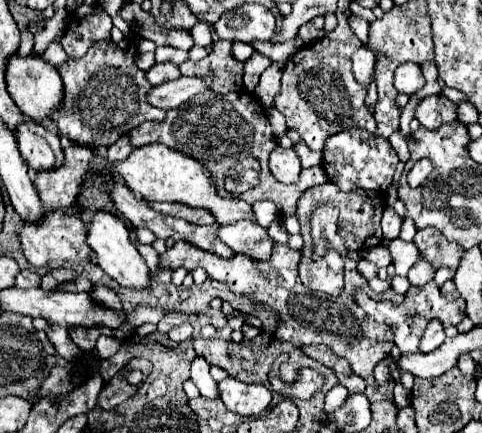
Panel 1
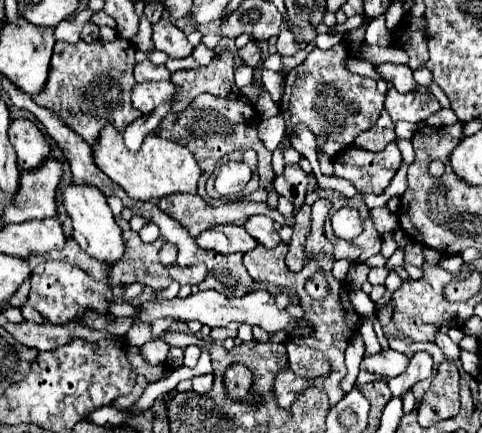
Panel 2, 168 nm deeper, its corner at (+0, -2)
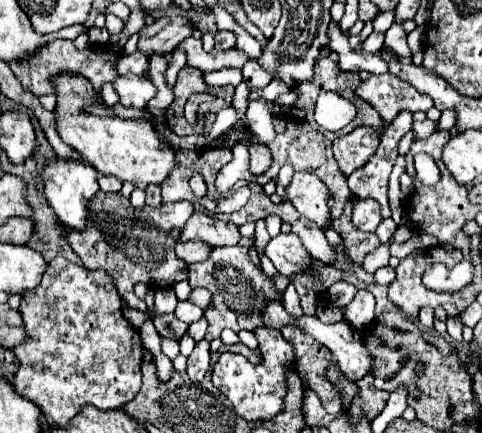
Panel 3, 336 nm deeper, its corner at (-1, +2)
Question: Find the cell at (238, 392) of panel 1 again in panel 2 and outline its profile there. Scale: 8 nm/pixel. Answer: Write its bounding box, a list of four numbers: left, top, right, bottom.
[192,373,214,393]

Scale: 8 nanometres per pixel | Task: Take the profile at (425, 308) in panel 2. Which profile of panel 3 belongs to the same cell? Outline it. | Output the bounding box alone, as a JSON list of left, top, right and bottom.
[389,249,451,319]

